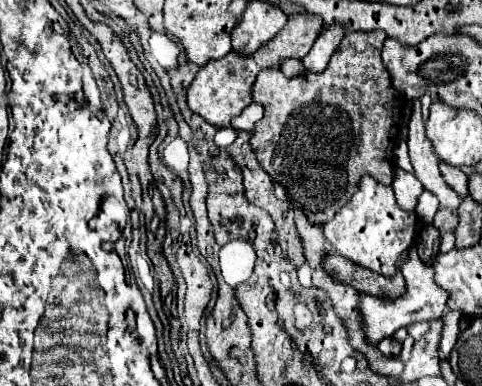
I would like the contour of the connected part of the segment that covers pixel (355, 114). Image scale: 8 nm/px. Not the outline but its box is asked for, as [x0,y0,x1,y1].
[249,30,401,224]

